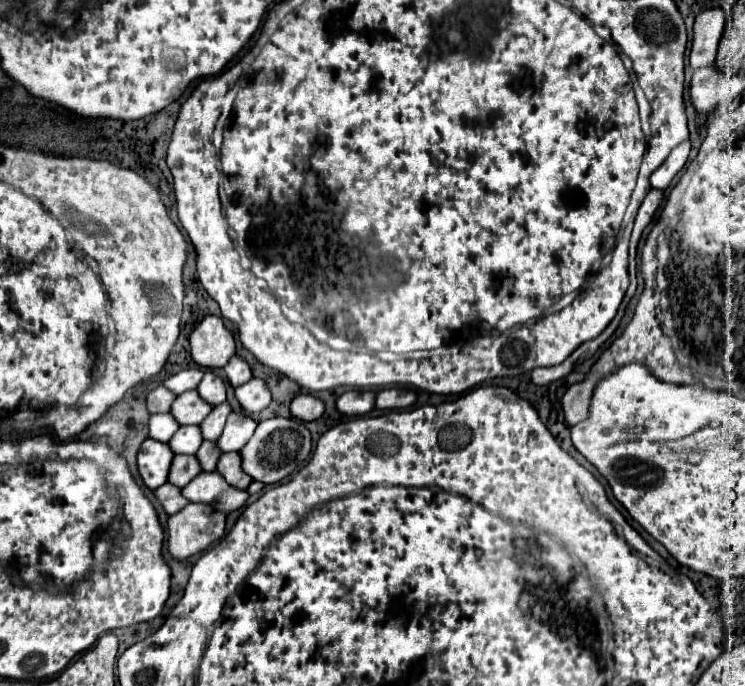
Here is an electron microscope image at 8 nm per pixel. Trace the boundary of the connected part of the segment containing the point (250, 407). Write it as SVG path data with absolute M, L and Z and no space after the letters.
M253 377L249 383L237 387L235 397L247 413L259 413L261 409L265 409L271 403L271 393L269 393L265 381L257 379L257 377Z

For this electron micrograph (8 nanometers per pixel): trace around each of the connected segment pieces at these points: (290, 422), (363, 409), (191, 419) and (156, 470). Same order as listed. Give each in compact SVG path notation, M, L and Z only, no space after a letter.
M273 417L267 421L261 421L253 433L253 437L247 441L247 445L239 451L241 455L241 467L247 475L251 475L255 481L273 485L289 477L291 473L299 471L311 455L311 435L303 421L299 419L283 419Z
M347 391L337 399L337 411L349 417L367 415L375 407L375 393L373 391Z
M187 391L173 401L171 415L179 425L199 425L209 413L211 405L205 403L197 391Z
M147 439L141 445L139 457L137 457L137 465L139 465L141 479L149 489L155 491L163 483L167 483L171 459L173 459L173 453L169 451L167 443L159 443L159 441Z

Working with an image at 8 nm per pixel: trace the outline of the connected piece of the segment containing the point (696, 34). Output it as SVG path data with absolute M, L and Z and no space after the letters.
M707 9L697 15L693 25L693 43L689 63L693 69L701 69L713 63L723 33L727 29L727 13L725 9Z

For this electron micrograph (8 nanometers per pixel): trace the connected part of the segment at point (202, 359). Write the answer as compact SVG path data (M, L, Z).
M207 315L191 333L191 357L199 367L219 369L235 355L235 341L221 317Z

